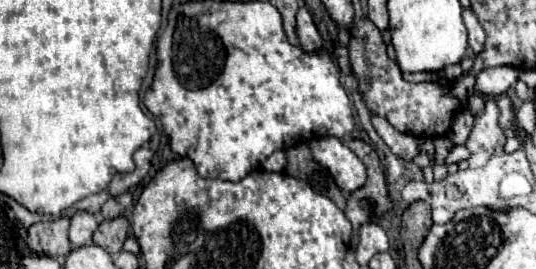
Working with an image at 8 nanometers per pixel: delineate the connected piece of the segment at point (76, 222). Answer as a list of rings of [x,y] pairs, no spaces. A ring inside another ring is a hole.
[[[77,212],[73,218],[71,218],[71,228],[69,228],[69,242],[73,248],[79,248],[79,246],[85,246],[91,242],[91,236],[93,232],[99,228],[99,222],[93,214],[87,214],[87,212]]]

